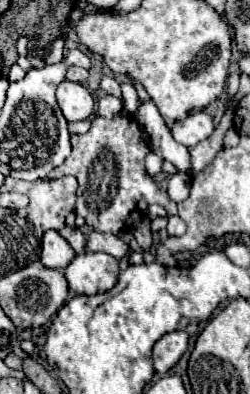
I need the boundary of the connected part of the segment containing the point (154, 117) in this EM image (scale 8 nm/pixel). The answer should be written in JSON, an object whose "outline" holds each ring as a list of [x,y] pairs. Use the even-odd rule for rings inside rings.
{"outline":[[[150,99],[140,101],[140,107],[136,109],[136,121],[146,131],[150,139],[150,149],[158,157],[162,157],[164,161],[170,161],[182,173],[190,169],[190,151],[182,143],[174,141],[170,129],[166,127],[162,115],[158,113],[156,105]]]}

